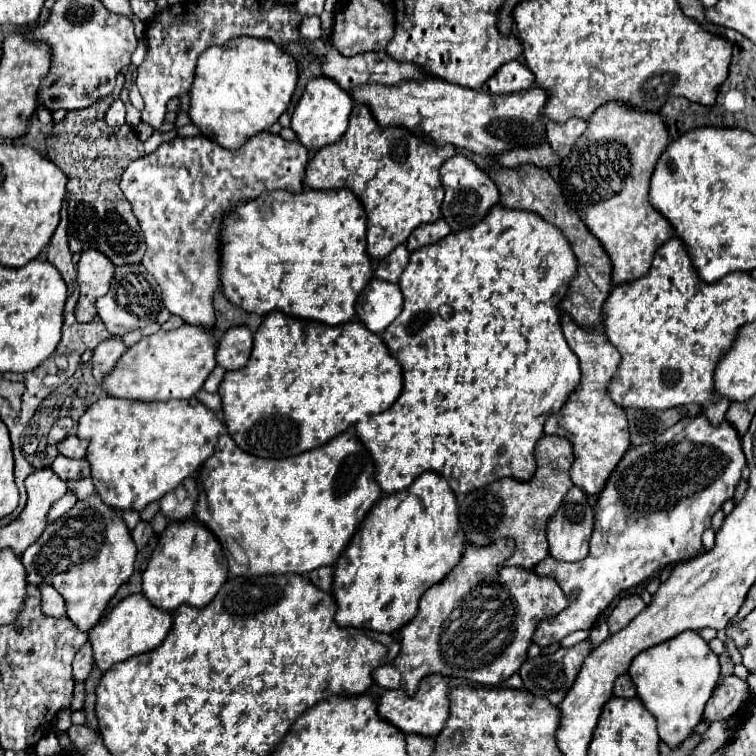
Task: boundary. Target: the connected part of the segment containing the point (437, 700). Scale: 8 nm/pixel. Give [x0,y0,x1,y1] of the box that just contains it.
[379,675,449,737]

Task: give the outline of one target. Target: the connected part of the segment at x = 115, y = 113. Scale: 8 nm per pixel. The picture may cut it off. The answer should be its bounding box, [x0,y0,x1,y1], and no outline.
[105,101,125,127]

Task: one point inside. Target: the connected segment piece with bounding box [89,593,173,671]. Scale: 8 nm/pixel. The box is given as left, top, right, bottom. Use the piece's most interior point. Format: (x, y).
(134, 626)

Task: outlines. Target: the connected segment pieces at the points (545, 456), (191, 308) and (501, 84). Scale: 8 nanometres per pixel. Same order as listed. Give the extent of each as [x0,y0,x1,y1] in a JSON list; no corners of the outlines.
[[457,435,573,569],[121,131,309,329],[483,61,535,93]]

